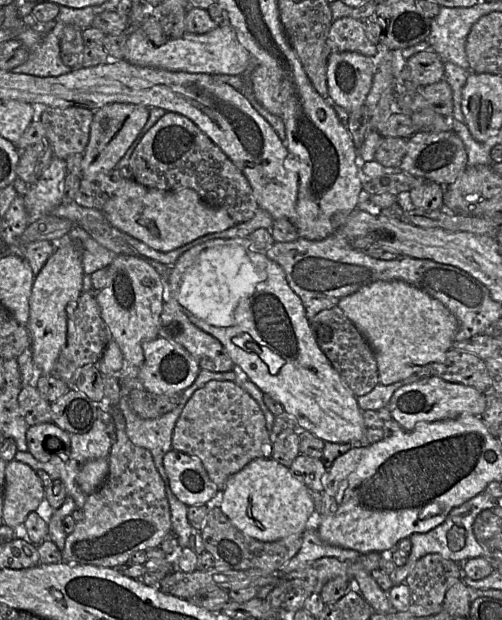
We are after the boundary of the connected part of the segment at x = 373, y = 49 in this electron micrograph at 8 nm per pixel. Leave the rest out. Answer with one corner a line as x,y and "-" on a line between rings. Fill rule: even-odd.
342,17
334,21
327,43
330,54
350,51
371,58
379,56
379,47
366,35
364,21
352,17

